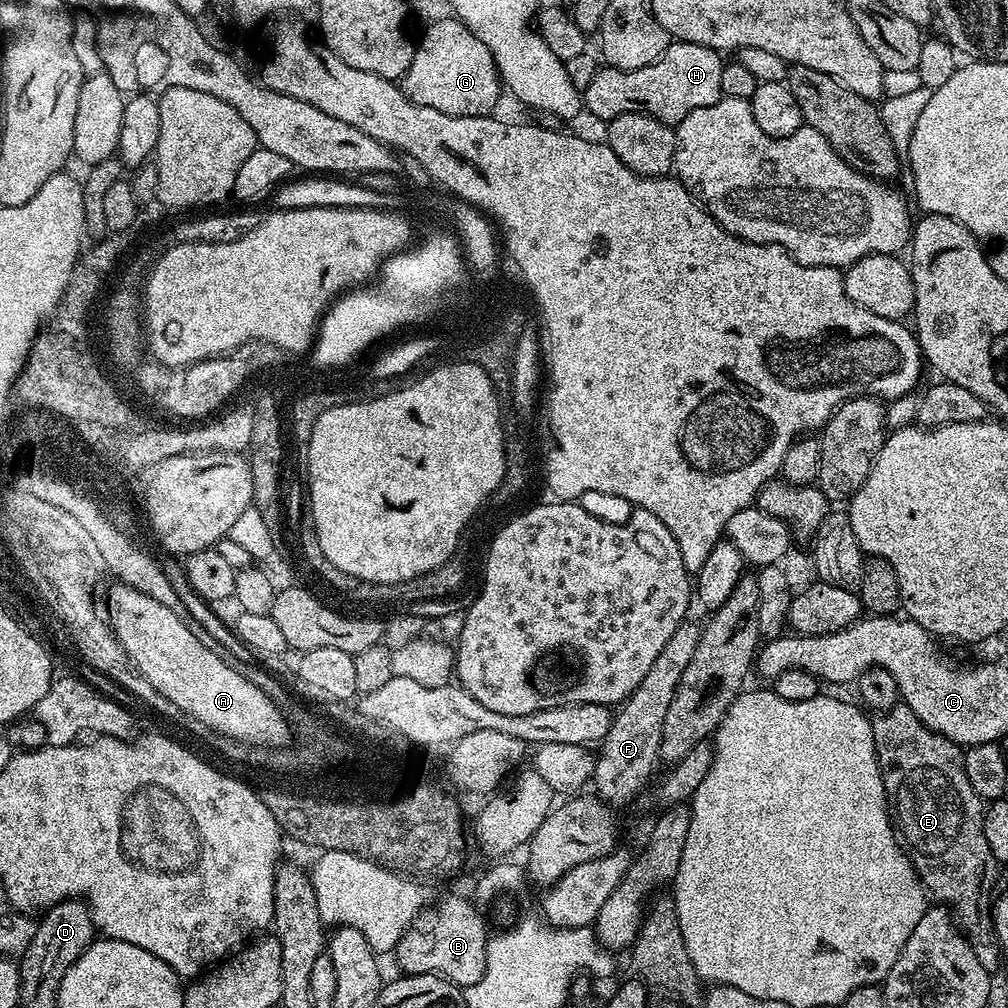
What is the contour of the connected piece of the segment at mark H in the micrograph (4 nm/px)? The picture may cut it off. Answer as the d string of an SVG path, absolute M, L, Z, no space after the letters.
M672 42L668 48L650 66L642 66L642 70L618 70L617 68L601 67L590 81L590 86L582 92L583 107L589 112L592 111L601 122L613 120L618 114L627 112L645 112L658 122L680 124L690 110L710 106L714 102L721 100L722 90L722 70L725 61L721 53L714 48L698 46L694 42Z

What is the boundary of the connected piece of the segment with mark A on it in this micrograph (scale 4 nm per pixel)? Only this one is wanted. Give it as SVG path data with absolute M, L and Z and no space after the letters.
M116 582L113 585L108 592L108 606L106 605L108 622L118 642L124 647L128 662L159 694L174 702L185 717L204 722L213 731L228 735L230 739L272 748L289 743L288 719L277 710L274 702L270 702L270 698L266 698L266 694L262 694L262 690L258 690L258 686L242 678L238 670L230 670L230 666L226 666L226 662L222 662L222 658L215 656L211 650L206 650L206 646L202 646L202 642L198 642L198 638L194 638L194 634L190 634L190 630L182 626L182 618L176 617L171 610L166 610L162 602L154 602L154 598L125 584Z

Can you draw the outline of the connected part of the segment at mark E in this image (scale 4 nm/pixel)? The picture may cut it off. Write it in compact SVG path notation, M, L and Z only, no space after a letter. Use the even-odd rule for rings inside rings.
M902 702L877 716L872 720L874 750L899 843L912 859L925 892L952 913L956 927L974 950L974 958L995 973L1002 957L992 921L992 901L1001 869L986 843L986 804L966 778L961 745L930 730Z

